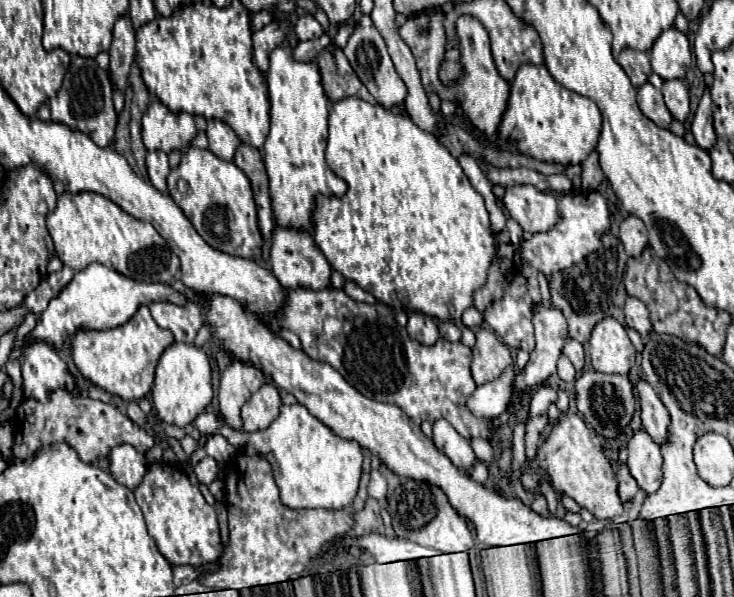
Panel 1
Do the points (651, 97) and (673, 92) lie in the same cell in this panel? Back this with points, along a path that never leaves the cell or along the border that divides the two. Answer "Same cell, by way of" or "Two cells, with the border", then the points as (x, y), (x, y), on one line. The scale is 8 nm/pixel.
Two cells, with the border (661, 89), (663, 93), (664, 103), (666, 104), (666, 107), (668, 107), (668, 109), (670, 110), (673, 120)

